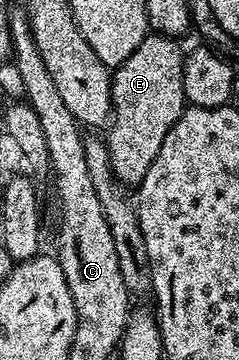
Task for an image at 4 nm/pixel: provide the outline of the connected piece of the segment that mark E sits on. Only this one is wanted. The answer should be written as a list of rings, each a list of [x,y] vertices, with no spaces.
[[[149,32],[147,37],[138,43],[138,51],[130,55],[122,64],[111,70],[112,75],[112,116],[107,126],[108,158],[106,164],[112,170],[113,177],[121,186],[139,187],[142,179],[146,179],[146,171],[150,171],[150,163],[158,159],[158,150],[166,140],[170,127],[178,123],[184,114],[184,59],[185,50],[180,50],[181,42],[175,37],[167,37],[161,33]]]

